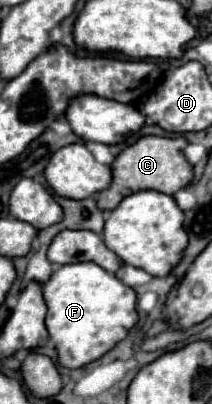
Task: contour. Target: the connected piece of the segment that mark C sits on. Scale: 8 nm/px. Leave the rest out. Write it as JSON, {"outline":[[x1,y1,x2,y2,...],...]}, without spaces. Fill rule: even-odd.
{"outline":[[140,136,132,146,126,146,110,164,112,182,106,190,98,192,96,204,100,210,114,210,120,200,138,190,158,190,164,194,174,194,186,186,190,186,194,178,194,168,184,156,188,140,184,136,164,138,164,136]]}

